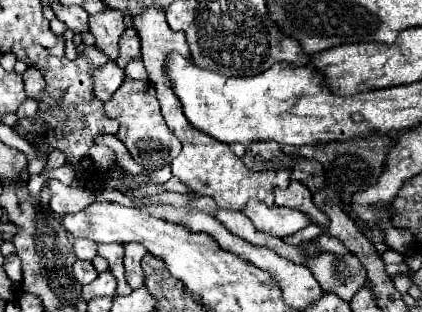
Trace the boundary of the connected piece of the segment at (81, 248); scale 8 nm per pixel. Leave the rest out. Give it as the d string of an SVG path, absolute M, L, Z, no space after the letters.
M77 238L75 240L75 254L81 260L93 260L97 256L97 244L87 238Z

